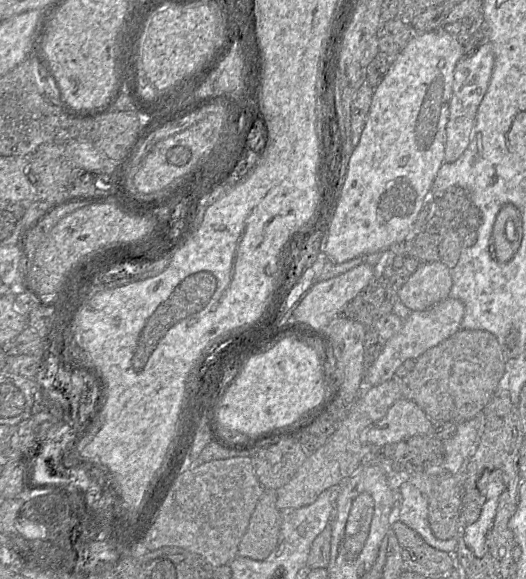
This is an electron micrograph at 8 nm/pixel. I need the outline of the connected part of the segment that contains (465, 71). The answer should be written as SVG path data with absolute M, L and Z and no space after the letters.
M490 42L481 45L475 53L462 57L454 69L449 118L445 130L445 161L454 162L467 148L478 107L488 89L495 57Z

